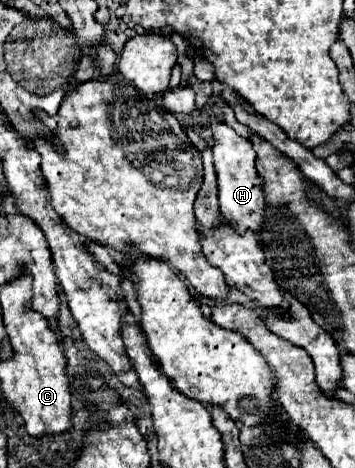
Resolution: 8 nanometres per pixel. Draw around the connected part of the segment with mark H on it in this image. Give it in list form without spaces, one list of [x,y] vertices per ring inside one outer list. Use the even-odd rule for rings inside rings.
[[[211,116],[211,126],[215,144],[213,144],[213,158],[215,158],[215,170],[219,178],[219,206],[221,214],[225,220],[237,230],[237,234],[245,234],[247,230],[251,232],[261,232],[263,228],[263,216],[265,216],[265,194],[263,194],[263,180],[257,174],[255,168],[255,150],[249,140],[241,138],[233,128],[227,124],[219,124],[217,118]]]

